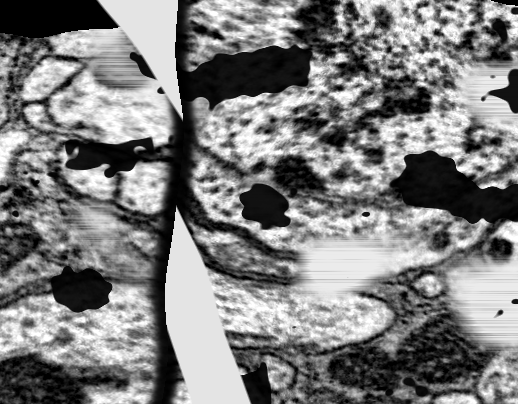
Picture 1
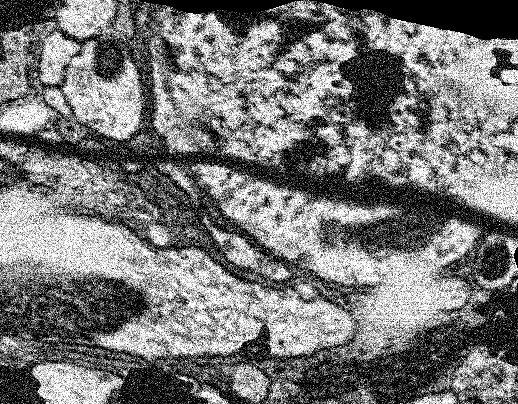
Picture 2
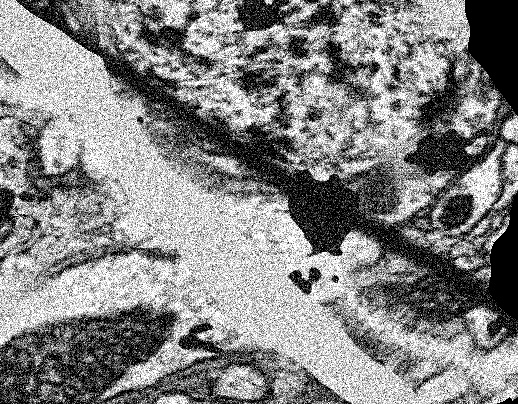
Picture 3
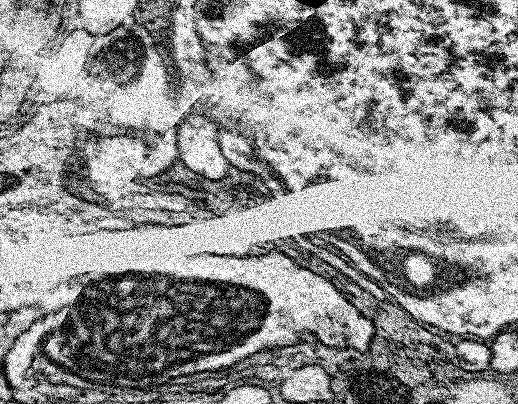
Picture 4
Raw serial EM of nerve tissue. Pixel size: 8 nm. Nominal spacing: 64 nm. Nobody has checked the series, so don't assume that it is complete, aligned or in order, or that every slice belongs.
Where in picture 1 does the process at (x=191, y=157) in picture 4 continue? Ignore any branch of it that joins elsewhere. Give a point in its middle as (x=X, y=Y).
(x=148, y=189)

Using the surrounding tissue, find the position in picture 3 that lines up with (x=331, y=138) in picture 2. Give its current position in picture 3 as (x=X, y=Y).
(x=286, y=52)

